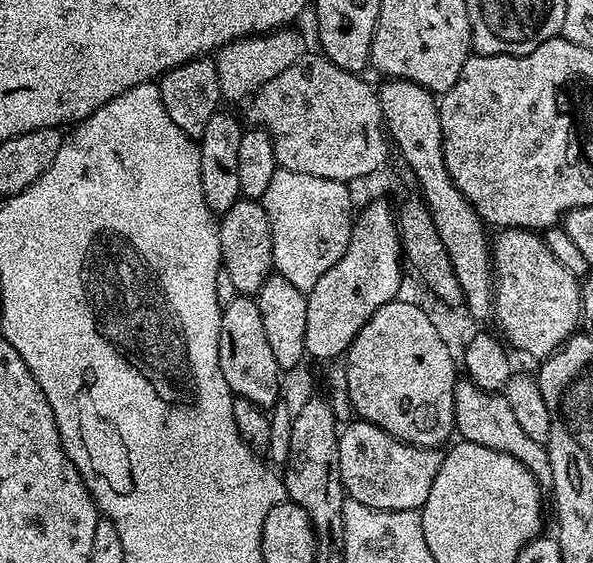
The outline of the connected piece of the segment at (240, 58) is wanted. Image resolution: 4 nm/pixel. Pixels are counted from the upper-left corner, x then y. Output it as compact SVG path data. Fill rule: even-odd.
M287 26L281 30L248 36L245 40L234 40L218 49L216 63L223 101L245 101L253 96L260 86L264 86L264 82L272 82L276 74L284 74L284 70L288 70L292 62L299 60L304 54L304 48L301 34L293 32L294 30Z

